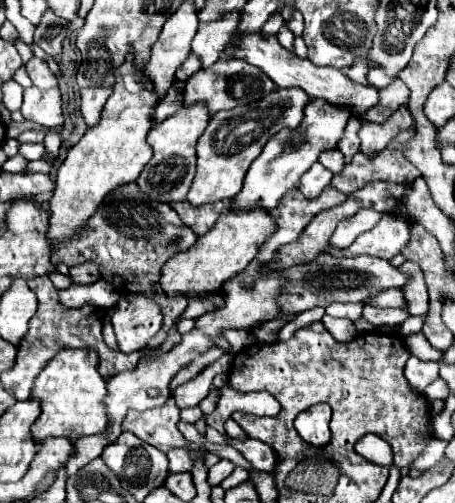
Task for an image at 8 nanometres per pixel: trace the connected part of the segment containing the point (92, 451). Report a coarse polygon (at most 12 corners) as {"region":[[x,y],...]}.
{"region":[[107,432],[75,440],[77,454],[67,462],[67,478],[97,458]]}

